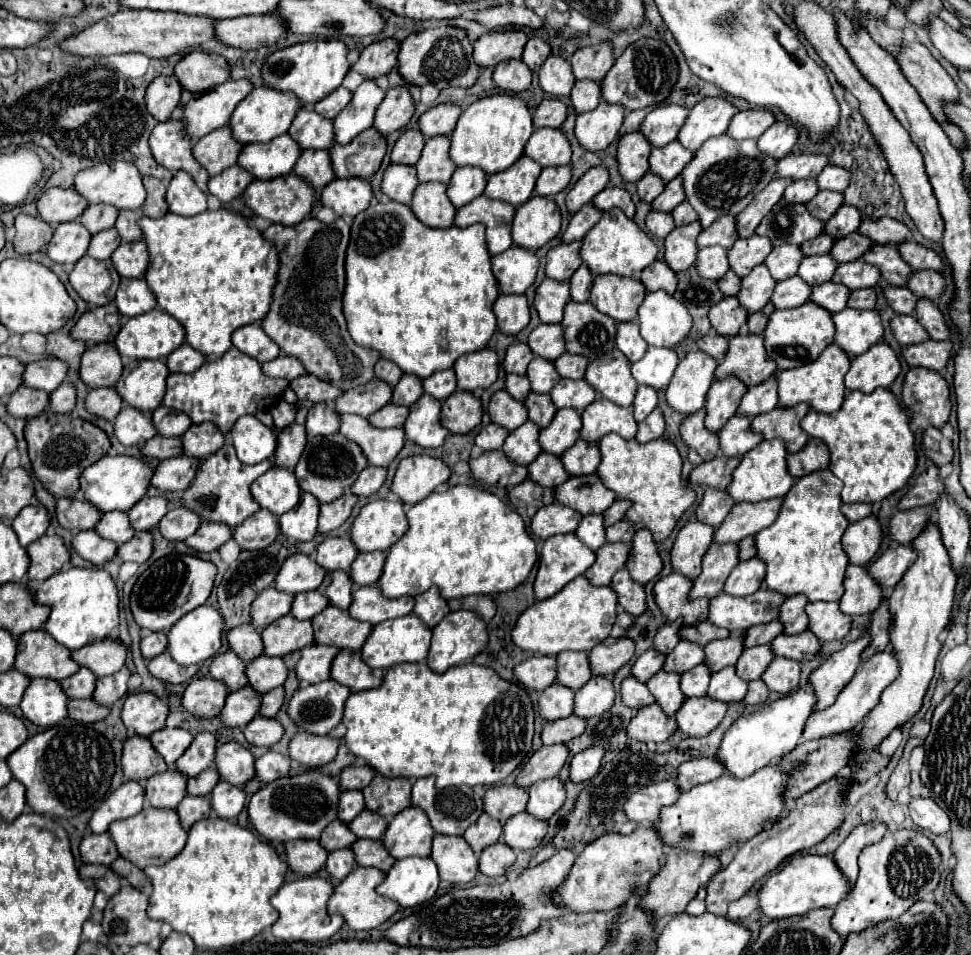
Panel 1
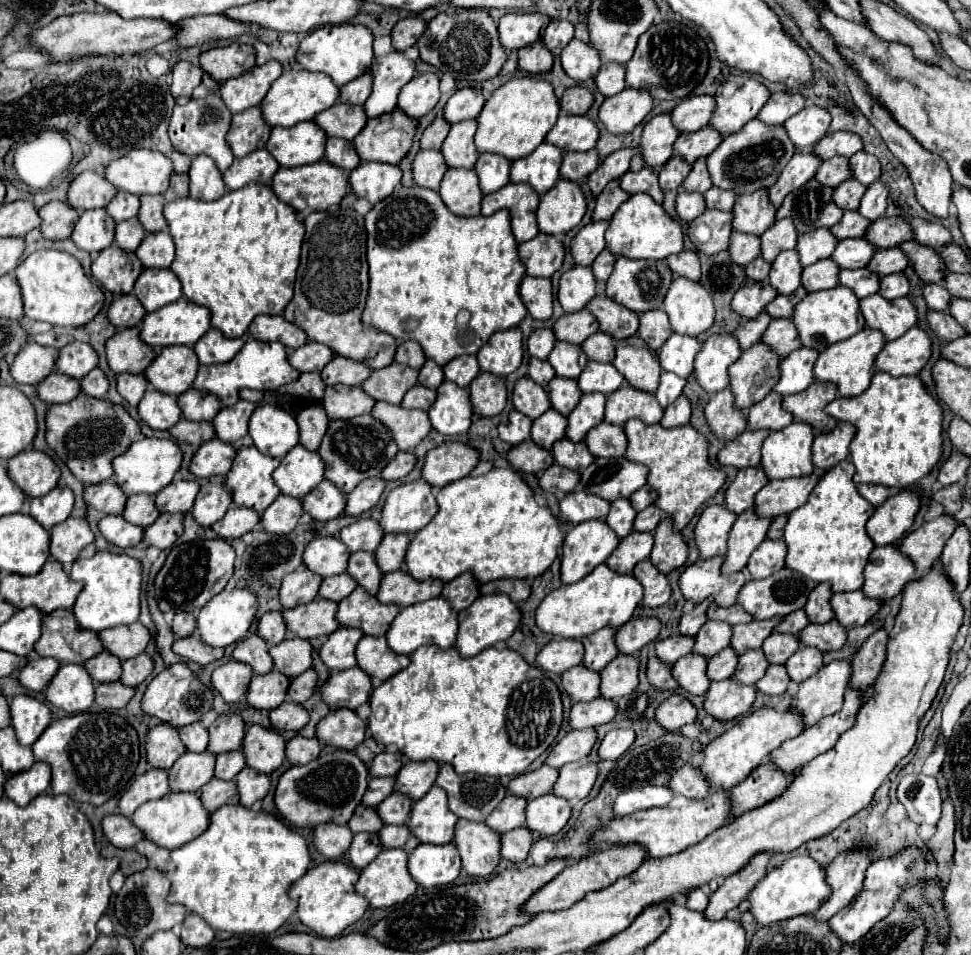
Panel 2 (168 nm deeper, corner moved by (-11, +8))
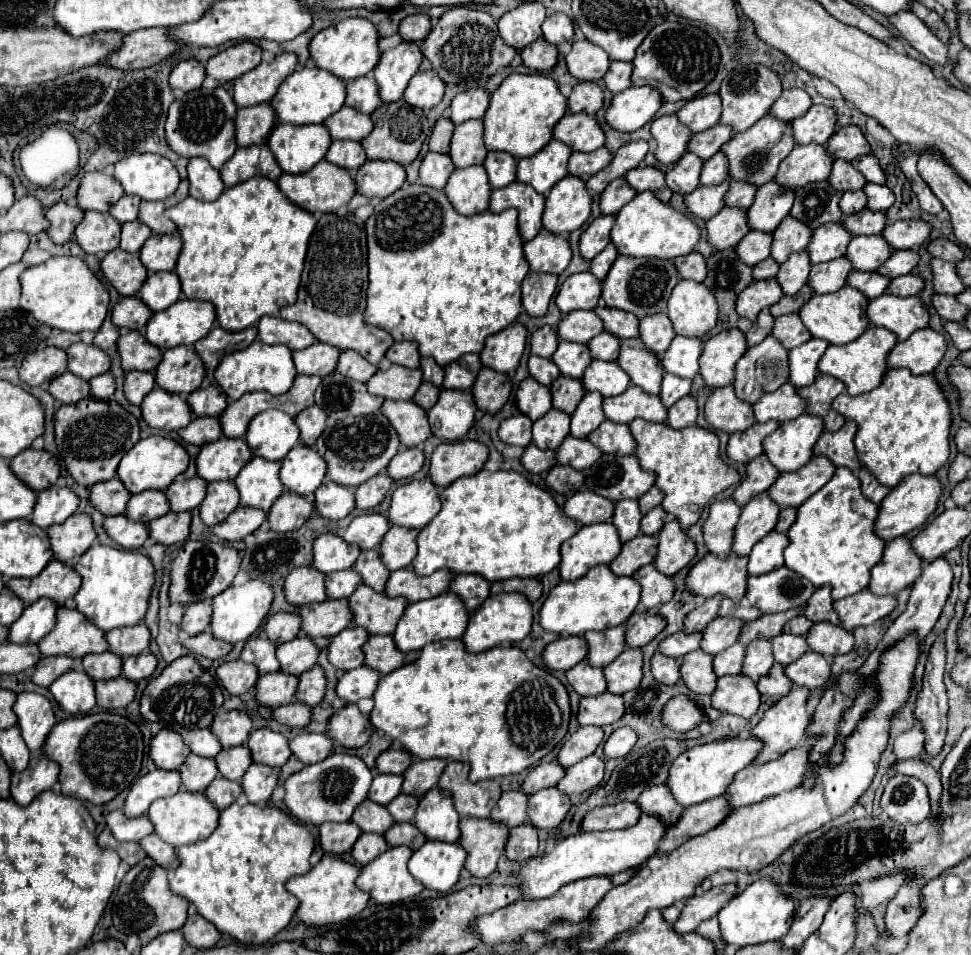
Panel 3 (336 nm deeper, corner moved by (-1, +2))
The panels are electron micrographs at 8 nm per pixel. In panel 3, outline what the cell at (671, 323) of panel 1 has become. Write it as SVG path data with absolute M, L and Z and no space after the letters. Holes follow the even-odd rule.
M680 281L668 299L668 315L678 335L704 337L718 321L716 297L698 281Z

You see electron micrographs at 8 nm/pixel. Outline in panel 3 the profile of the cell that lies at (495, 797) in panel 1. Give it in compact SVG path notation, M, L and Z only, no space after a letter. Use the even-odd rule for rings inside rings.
M552 761L552 763L540 763L538 767L534 767L528 773L528 777L526 777L524 785L522 785L522 791L526 795L532 795L532 793L536 793L540 789L554 787L562 777L564 777L564 767L560 767L556 761Z

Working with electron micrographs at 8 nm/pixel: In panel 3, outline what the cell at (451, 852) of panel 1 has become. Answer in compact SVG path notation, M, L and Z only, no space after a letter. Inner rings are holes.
M462 817L460 831L460 845L468 849L464 867L474 877L488 877L496 869L496 863L504 853L510 829L494 821L492 817Z

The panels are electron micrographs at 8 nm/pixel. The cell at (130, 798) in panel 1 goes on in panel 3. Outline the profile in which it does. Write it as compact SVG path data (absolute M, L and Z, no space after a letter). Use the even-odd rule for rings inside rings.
M150 771L132 785L124 803L124 813L128 817L138 817L140 813L148 811L152 801L174 795L180 791L180 787L182 779L178 771Z

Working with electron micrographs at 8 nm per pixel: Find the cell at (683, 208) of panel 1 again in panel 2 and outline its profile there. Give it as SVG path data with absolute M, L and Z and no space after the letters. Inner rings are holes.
M712 187L704 193L706 199L706 207L708 209L720 209L720 211L730 211L734 201L736 201L736 193L734 191L724 191L718 187Z

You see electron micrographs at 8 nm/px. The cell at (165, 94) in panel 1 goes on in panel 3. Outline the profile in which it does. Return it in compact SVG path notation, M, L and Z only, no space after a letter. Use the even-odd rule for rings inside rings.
M196 59L180 61L170 73L170 87L182 89L182 91L192 91L202 85L204 77L206 77L206 67L200 61L196 61Z

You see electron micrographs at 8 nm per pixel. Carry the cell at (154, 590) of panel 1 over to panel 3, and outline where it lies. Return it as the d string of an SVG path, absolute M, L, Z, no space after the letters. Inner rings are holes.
M188 541L176 553L172 561L172 585L170 585L170 601L172 603L192 603L202 599L212 599L224 589L228 589L240 571L240 551L222 543L206 543L206 541Z

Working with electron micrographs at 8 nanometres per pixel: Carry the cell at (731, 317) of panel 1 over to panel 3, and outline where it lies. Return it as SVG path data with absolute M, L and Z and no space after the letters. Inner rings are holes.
M776 279L768 281L754 281L750 287L746 287L738 301L736 301L736 311L740 317L748 317L750 321L756 321L758 313L762 309L772 307L776 301L782 299L782 289Z

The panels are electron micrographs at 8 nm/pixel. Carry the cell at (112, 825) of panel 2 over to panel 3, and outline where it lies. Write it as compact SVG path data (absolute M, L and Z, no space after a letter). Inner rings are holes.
M116 809L106 815L106 823L118 841L142 841L154 831L154 825L148 821L146 813L140 817L126 817L124 811Z

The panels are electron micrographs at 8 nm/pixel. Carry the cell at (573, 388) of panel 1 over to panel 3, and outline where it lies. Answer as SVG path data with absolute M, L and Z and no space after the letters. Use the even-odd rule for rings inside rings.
M592 361L582 377L582 383L586 391L598 391L606 393L604 397L612 397L628 389L630 377L614 361Z

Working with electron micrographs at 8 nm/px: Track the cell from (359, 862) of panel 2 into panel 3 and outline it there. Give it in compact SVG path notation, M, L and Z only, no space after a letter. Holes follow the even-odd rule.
M364 833L352 847L352 857L358 865L366 865L366 863L374 861L378 855L382 855L386 849L388 849L388 845L386 845L382 833L378 833L378 835Z

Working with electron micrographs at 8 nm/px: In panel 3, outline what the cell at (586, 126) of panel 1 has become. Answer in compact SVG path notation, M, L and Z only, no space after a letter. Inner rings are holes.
M630 87L618 95L614 95L608 111L606 121L622 133L632 133L644 127L660 109L662 97L658 89L646 87Z

